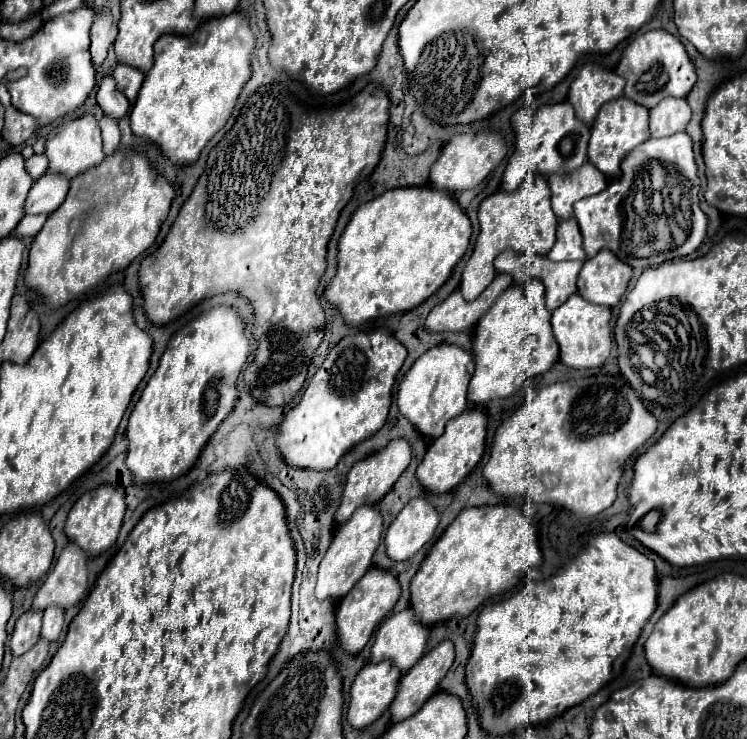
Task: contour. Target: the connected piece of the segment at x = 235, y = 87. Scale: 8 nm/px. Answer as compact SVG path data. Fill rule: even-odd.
M243 11L213 17L193 35L161 35L155 43L153 67L131 109L131 131L155 141L175 165L199 159L207 141L227 123L237 97L251 79L251 53L255 35Z

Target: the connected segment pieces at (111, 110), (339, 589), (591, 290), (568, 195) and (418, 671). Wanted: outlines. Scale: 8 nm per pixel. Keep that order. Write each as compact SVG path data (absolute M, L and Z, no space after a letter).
M105 75L101 85L99 85L99 91L96 94L96 100L103 113L107 117L113 117L113 119L121 119L127 109L129 109L129 101L125 99L125 95L115 87L115 81L111 75Z
M361 505L347 523L337 527L331 547L327 549L327 553L319 565L319 577L317 577L317 587L315 587L317 599L339 601L341 597L345 597L345 593L371 567L371 557L381 541L381 531L383 531L383 517L373 505Z
M599 251L593 259L587 259L579 279L579 295L591 303L615 307L627 291L631 279L631 267L617 259L611 251Z
M585 161L577 171L569 175L551 175L551 205L557 219L569 219L573 215L573 205L589 195L597 195L607 187L607 177L593 167L593 163Z
M441 641L435 649L431 649L415 667L403 675L399 681L399 691L395 701L391 703L391 721L399 723L417 713L423 703L437 693L441 679L449 671L453 663L453 643Z

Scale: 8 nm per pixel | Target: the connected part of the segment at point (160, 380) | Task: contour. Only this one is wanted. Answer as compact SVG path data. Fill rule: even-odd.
M213 307L203 311L197 319L187 323L181 331L177 331L153 377L145 385L139 403L133 407L129 425L127 425L127 467L133 475L135 483L155 483L155 481L171 481L185 475L197 461L201 449L215 433L219 423L231 413L237 401L237 381L239 373L243 371L249 359L251 347L245 335L245 321L241 319L239 311L233 307Z

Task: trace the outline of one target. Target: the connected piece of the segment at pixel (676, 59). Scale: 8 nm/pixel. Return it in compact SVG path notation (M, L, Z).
M647 31L633 39L617 69L617 75L625 79L625 95L645 107L655 107L665 97L687 97L695 85L695 67L683 47L683 43L667 31Z

